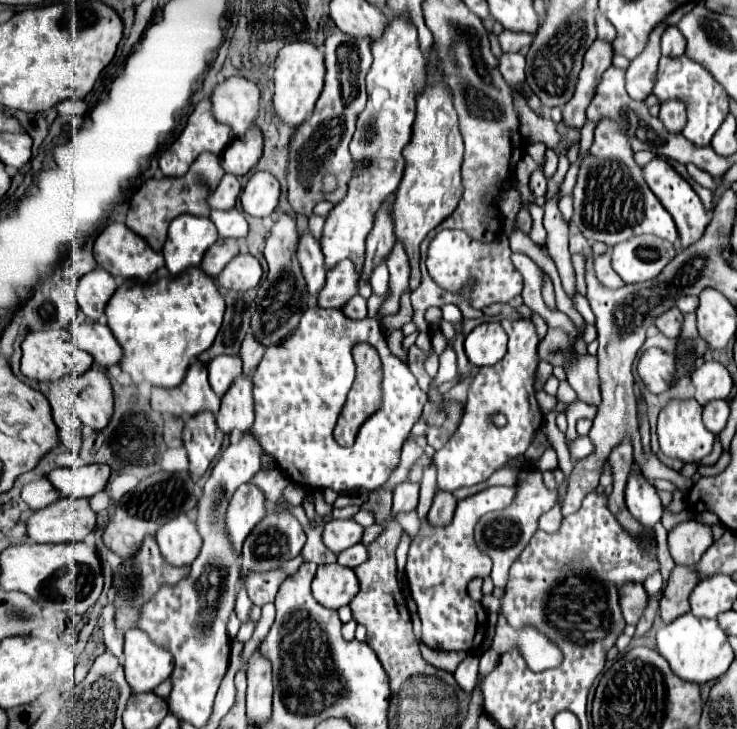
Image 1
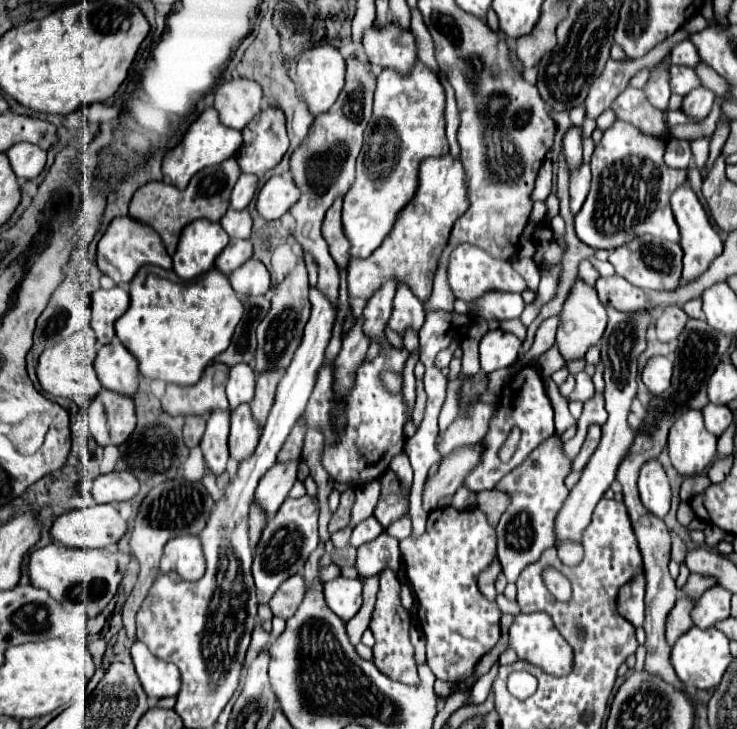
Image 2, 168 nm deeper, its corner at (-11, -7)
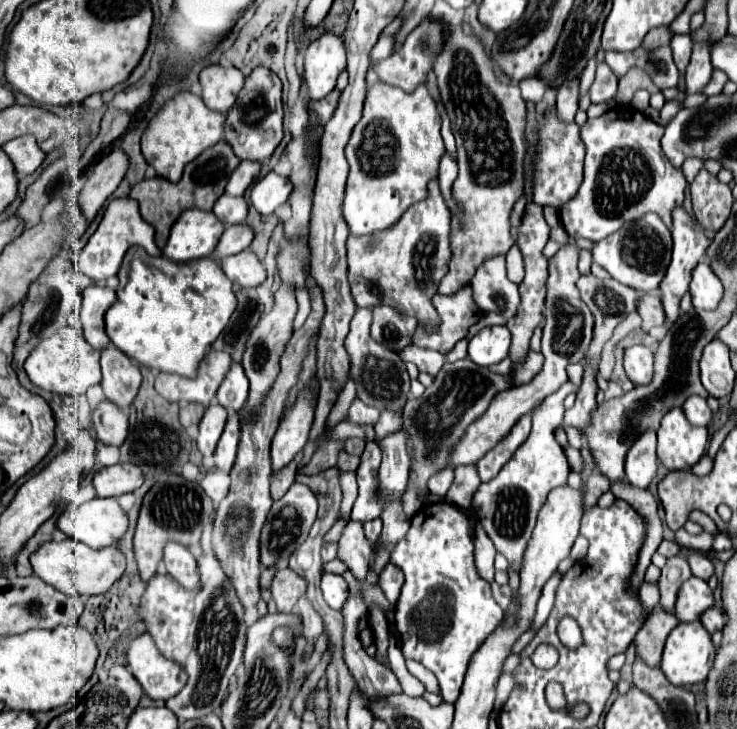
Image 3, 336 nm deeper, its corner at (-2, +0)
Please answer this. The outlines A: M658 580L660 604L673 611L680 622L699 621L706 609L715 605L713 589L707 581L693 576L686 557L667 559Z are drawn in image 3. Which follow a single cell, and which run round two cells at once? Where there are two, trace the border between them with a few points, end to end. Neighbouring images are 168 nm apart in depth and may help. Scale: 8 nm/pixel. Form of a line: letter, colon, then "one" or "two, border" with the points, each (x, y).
A: two, border (692, 576), (677, 590), (673, 610)

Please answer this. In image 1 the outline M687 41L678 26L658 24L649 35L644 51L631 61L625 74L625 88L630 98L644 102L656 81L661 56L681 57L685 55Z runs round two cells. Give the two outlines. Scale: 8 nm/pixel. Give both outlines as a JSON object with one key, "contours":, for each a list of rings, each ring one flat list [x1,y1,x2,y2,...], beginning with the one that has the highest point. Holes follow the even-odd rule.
{"contours":[[[665,22,658,24,649,35,644,51,631,61,625,74,625,88,630,98,644,102,656,81,659,59,661,59,661,35,666,29]],[[666,26,661,35,661,56,681,57,685,55,687,41,678,26]]]}

